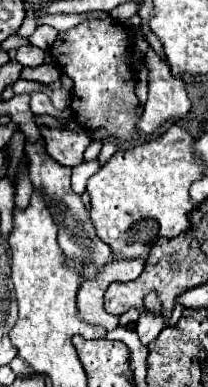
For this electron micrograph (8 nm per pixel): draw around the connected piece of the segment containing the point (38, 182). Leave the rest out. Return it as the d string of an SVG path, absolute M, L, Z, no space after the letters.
M27 141L25 153L29 159L29 179L31 179L33 187L37 191L41 191L41 195L47 203L47 209L53 215L55 225L59 227L59 247L63 249L63 253L67 257L87 261L89 267L85 267L85 273L95 275L103 265L113 261L113 253L111 253L109 245L105 245L101 239L97 239L95 229L89 221L89 213L85 211L85 207L81 203L81 197L71 191L71 183L69 183L71 181L71 167L65 167L65 165L57 163L53 157L49 157L43 141L39 141L39 143Z

